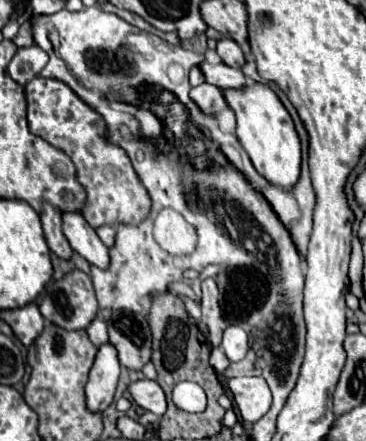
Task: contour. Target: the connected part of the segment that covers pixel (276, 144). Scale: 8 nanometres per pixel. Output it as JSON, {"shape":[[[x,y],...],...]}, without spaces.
{"shape":[[[264,83],[244,85],[240,89],[222,89],[222,93],[228,107],[236,115],[236,137],[256,171],[270,183],[284,189],[292,187],[300,177],[300,139],[286,107],[280,103],[276,93]]]}

